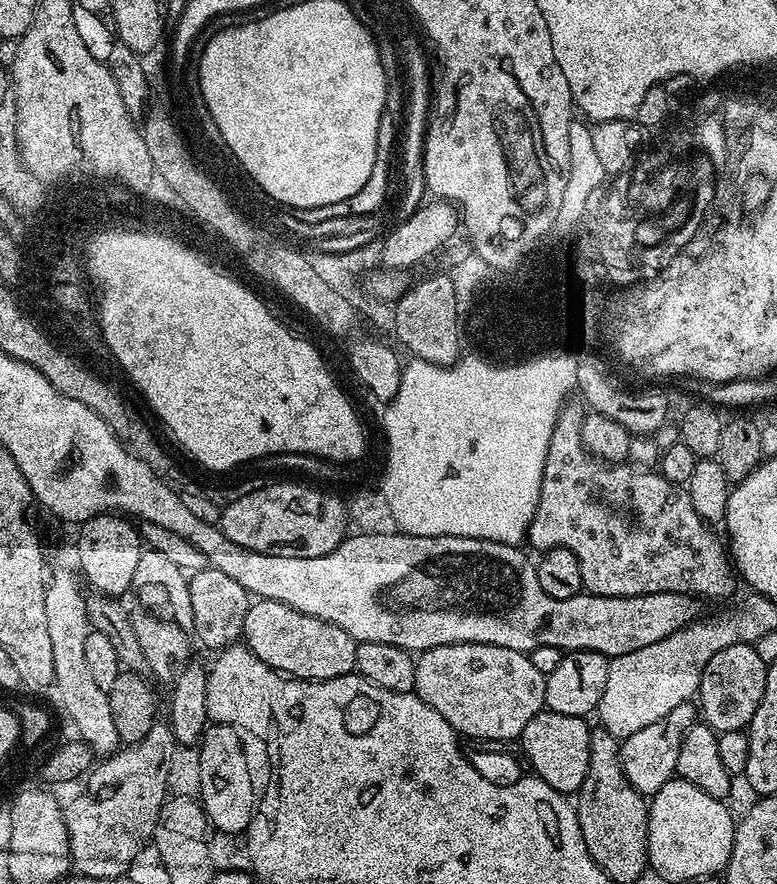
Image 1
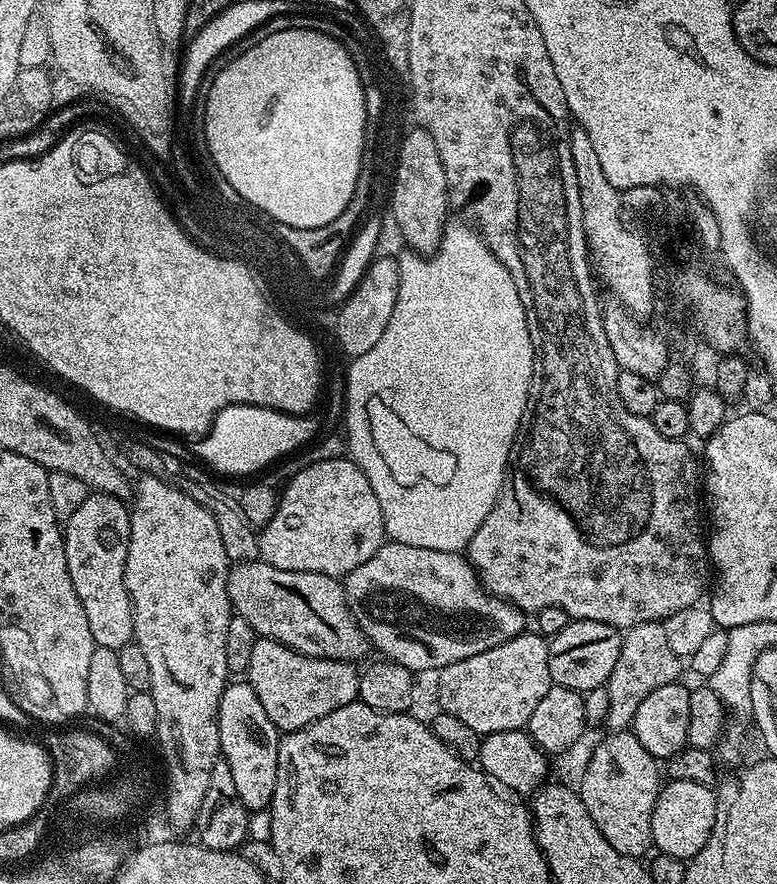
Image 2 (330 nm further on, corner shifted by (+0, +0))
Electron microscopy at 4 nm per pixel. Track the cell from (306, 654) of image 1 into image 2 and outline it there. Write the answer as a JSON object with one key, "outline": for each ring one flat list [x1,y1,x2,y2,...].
{"outline":[[263,638,257,639,250,654,246,680,281,733,297,732,342,706,355,704,360,694,360,672,355,663,303,656,277,640]]}

